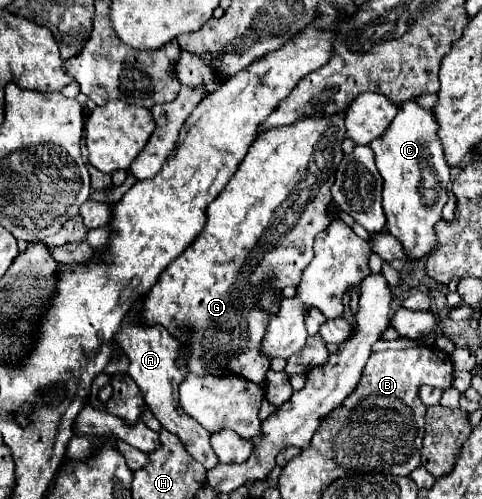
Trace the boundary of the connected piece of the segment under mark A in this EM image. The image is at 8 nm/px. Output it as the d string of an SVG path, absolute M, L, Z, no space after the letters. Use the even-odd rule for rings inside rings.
M138 299L134 303L134 309L126 315L120 331L116 333L116 343L122 347L122 351L126 353L126 357L130 359L130 369L128 375L136 381L136 385L142 391L142 397L148 405L148 409L154 413L154 417L162 423L162 427L170 433L174 433L184 449L198 461L204 465L204 469L212 469L218 465L216 453L210 447L210 433L204 431L204 427L200 427L200 423L196 423L190 415L184 413L184 409L178 403L178 385L184 381L184 373L176 367L176 359L180 355L180 347L178 339L174 339L168 331L164 331L164 327L156 325L156 327L146 327L146 325L138 325L132 321L134 311L138 311L142 305L142 299Z

